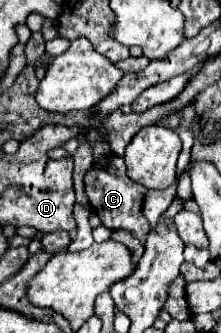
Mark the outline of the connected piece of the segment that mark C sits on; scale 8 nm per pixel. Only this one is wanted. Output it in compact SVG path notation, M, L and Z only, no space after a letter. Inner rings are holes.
M113 157L113 163L107 169L93 167L85 177L85 189L87 189L87 197L89 197L93 211L99 215L99 219L105 227L127 229L135 237L141 239L143 244L145 243L150 227L147 219L141 213L141 205L143 205L143 197L145 197L147 189L143 185L129 181L123 157ZM137 225L141 225L141 227L137 227Z

